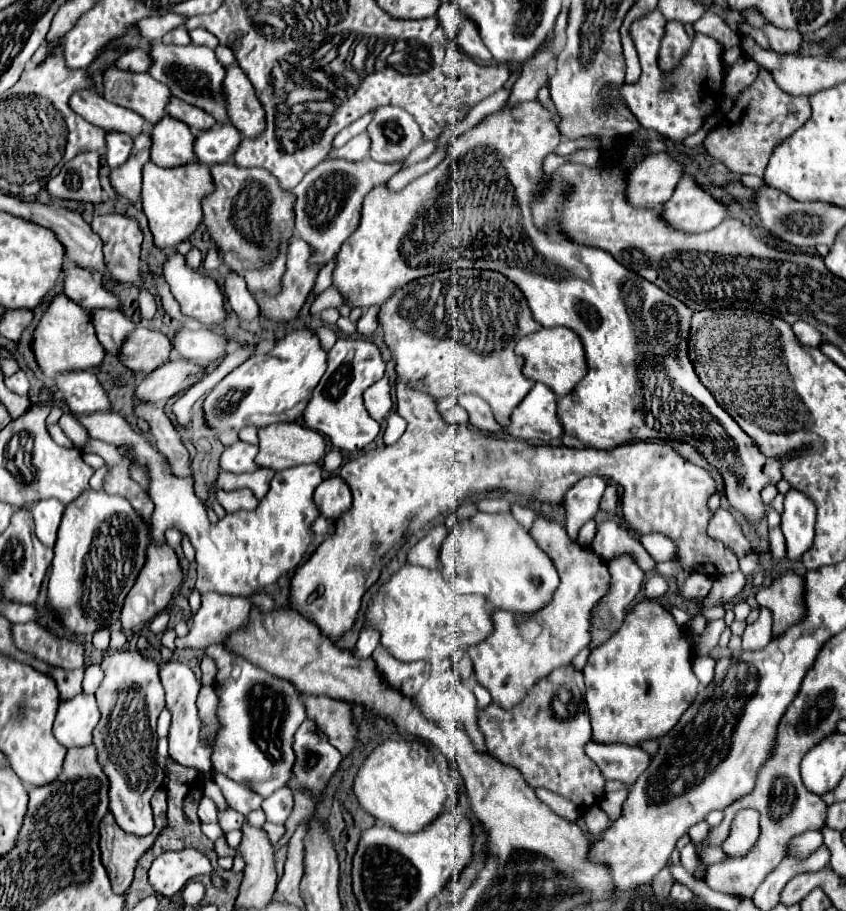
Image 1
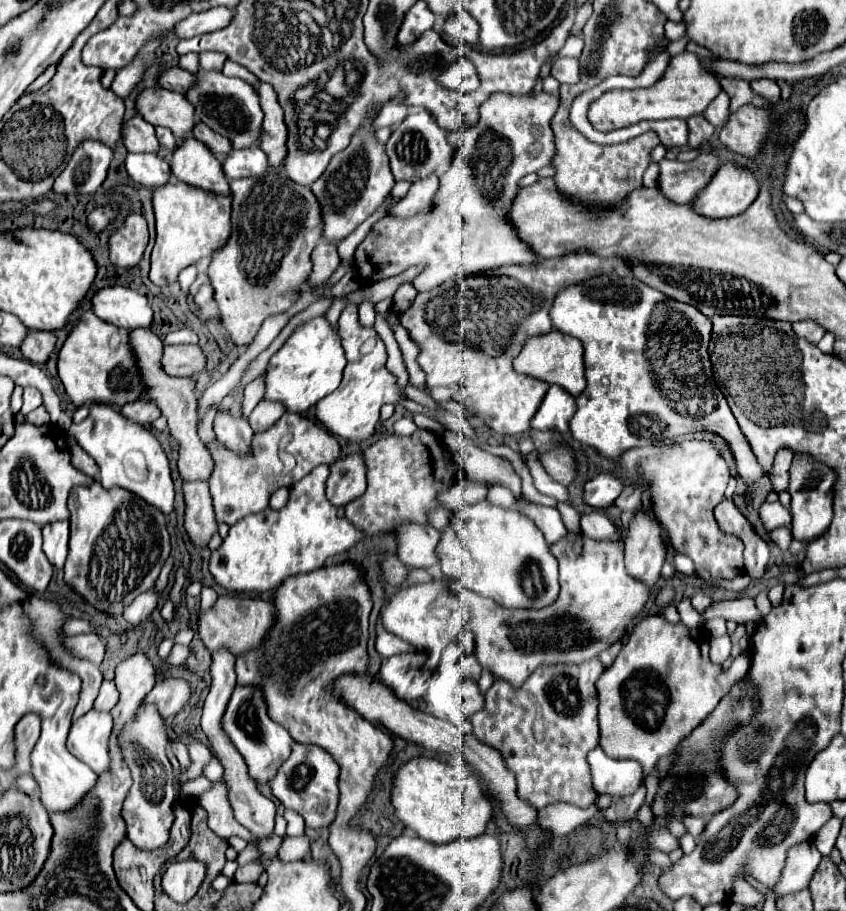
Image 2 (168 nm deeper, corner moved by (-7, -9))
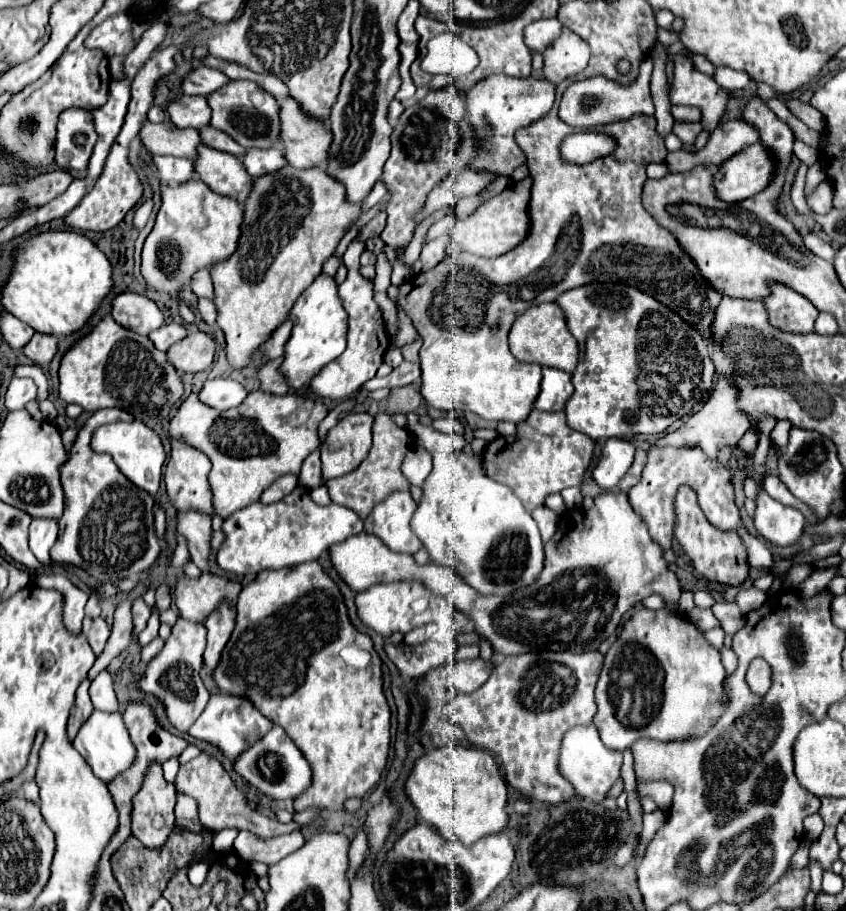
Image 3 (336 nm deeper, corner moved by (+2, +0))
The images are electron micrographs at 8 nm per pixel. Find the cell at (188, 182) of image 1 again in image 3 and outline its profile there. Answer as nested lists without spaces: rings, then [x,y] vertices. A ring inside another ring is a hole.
[[[189,179],[177,187],[161,185],[161,209],[141,255],[143,279],[159,293],[167,291],[175,299],[185,297],[197,303],[197,297],[183,289],[185,283],[197,269],[223,261],[233,253],[235,241],[239,239],[239,221],[241,203],[211,191],[201,179]]]

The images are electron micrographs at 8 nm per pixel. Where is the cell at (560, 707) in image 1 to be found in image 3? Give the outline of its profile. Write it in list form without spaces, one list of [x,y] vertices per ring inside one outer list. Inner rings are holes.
[[[543,651],[523,653],[515,657],[503,657],[495,663],[489,679],[477,693],[459,693],[447,707],[445,717],[451,723],[461,725],[469,743],[497,757],[505,771],[507,785],[517,789],[525,799],[545,805],[559,805],[575,795],[573,785],[559,773],[559,749],[563,735],[579,725],[591,725],[597,713],[595,683],[603,667],[603,655],[599,651],[571,653],[571,651]]]

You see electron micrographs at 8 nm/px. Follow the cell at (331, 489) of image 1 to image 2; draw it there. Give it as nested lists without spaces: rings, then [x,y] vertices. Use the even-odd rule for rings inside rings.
[[[348,454],[330,464],[326,498],[334,506],[346,506],[366,490],[366,466],[362,454]]]

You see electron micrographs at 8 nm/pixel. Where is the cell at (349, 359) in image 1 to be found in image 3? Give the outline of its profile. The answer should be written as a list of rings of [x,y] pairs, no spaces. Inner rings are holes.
[[[357,235],[349,243],[349,247],[343,255],[343,263],[349,267],[349,275],[339,285],[339,297],[341,297],[343,307],[349,315],[349,319],[347,319],[347,349],[335,361],[331,361],[331,365],[327,369],[323,369],[323,373],[319,373],[319,377],[315,377],[315,381],[311,381],[313,393],[323,399],[345,401],[345,399],[353,397],[369,379],[375,377],[377,369],[383,363],[383,355],[379,355],[377,349],[385,341],[387,333],[385,333],[385,327],[381,327],[381,311],[379,311],[377,303],[373,301],[373,283],[359,275],[359,257],[363,251],[365,251],[365,241],[359,239],[359,235]]]

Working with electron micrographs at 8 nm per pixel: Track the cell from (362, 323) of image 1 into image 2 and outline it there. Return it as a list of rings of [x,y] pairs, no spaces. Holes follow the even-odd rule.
[[[404,282],[398,290],[396,290],[396,294],[394,294],[394,298],[392,298],[392,310],[394,312],[404,312],[408,306],[410,306],[410,302],[412,302],[412,298],[416,298],[416,288],[412,286],[412,282]]]

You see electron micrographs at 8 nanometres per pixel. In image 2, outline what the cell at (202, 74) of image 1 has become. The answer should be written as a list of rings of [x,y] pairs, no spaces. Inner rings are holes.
[[[198,72],[198,84],[188,90],[188,100],[196,108],[196,116],[208,124],[214,132],[230,138],[232,148],[242,150],[248,146],[256,146],[260,142],[260,130],[262,130],[262,110],[258,104],[256,88],[246,84],[240,78],[228,78],[222,72]]]

